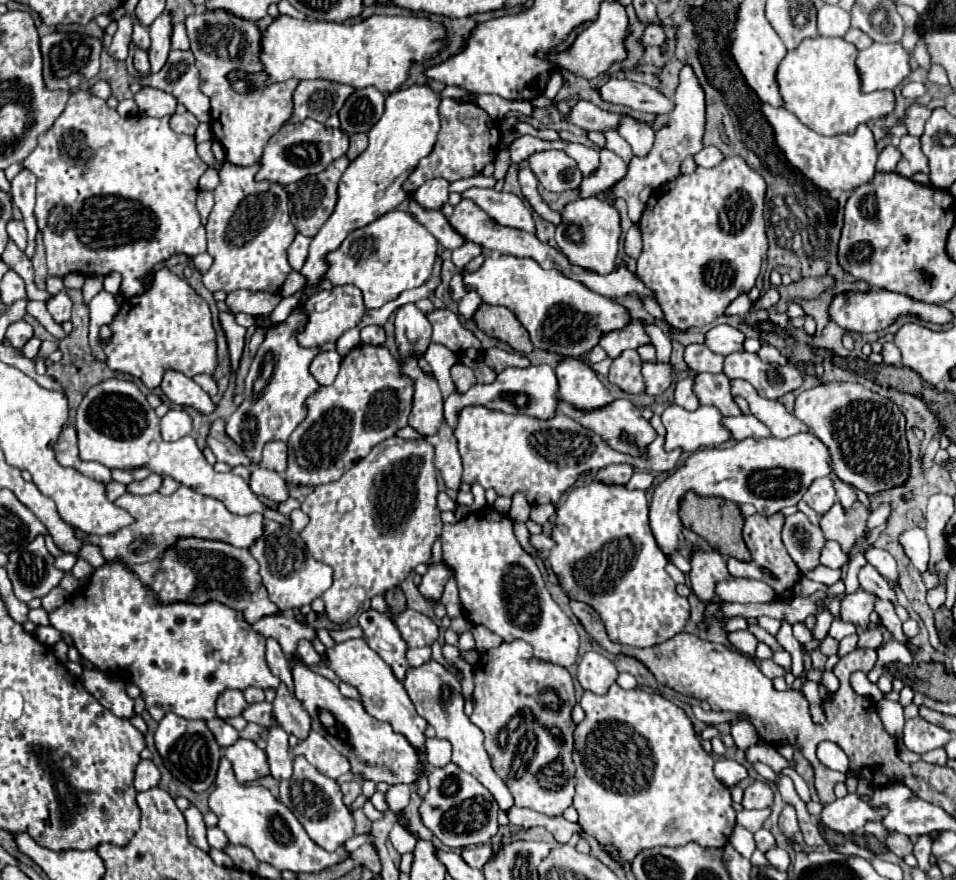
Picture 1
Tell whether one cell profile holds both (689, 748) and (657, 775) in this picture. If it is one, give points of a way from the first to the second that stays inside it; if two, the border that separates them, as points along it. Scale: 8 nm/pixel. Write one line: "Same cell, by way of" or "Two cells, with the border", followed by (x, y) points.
Same cell, by way of (672, 781)

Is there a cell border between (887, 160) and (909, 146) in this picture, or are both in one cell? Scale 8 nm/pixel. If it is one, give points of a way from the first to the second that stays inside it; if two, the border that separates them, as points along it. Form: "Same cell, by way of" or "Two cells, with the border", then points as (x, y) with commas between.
Two cells, with the border (895, 172), (899, 160), (901, 159), (900, 150), (898, 149), (896, 144)

